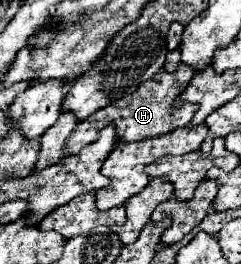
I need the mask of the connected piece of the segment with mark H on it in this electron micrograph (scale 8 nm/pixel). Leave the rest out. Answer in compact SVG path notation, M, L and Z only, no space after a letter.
M178 62L176 70L174 72L166 72L164 68L160 68L154 78L142 82L138 86L138 90L134 90L132 94L126 94L124 98L116 100L116 102L110 102L108 106L104 106L102 110L94 112L90 118L82 120L74 134L70 136L70 142L66 146L66 154L78 154L82 150L82 146L90 144L96 140L96 136L92 136L96 130L108 126L110 122L116 124L116 132L118 132L118 138L120 140L126 140L126 142L136 142L136 140L142 140L142 138L150 138L150 136L160 136L160 134L166 134L166 132L172 132L174 128L182 128L186 124L190 124L192 116L196 114L198 110L198 104L192 104L192 102L182 102L178 108L174 106L176 98L182 94L182 90L188 86L190 78L196 74L196 70L192 66L186 66L184 62Z

